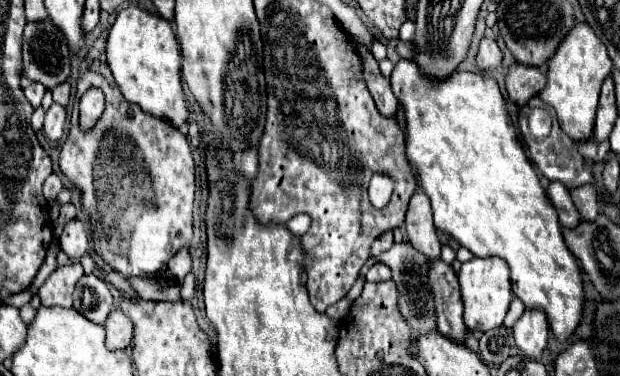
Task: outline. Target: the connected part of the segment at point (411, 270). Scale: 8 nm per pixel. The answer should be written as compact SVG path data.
M410 241L394 243L388 251L380 255L380 261L386 263L392 269L392 281L398 289L398 309L402 313L402 319L408 323L412 335L410 335L410 347L408 353L412 357L418 357L418 339L422 335L438 331L436 319L434 319L434 299L432 299L432 287L428 285L428 271L430 271L430 259L420 253Z

